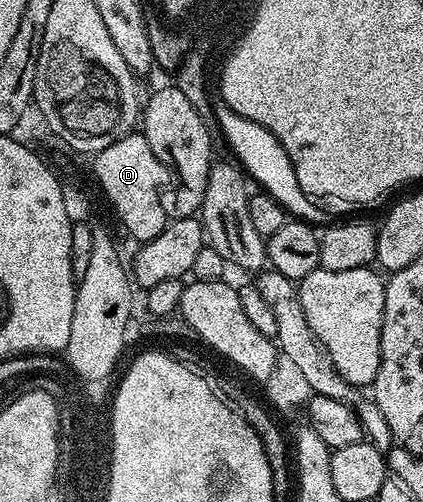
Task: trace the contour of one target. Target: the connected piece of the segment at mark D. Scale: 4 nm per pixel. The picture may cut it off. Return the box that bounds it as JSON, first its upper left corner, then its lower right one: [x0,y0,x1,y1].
[92,132,168,244]

